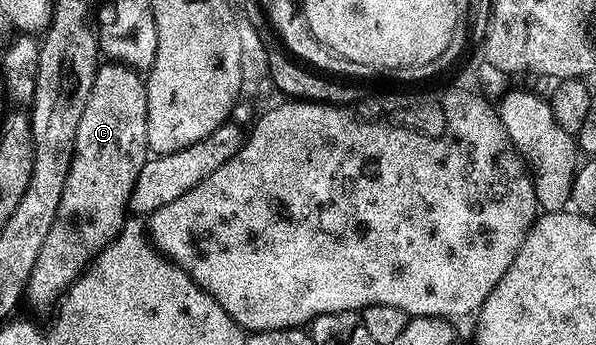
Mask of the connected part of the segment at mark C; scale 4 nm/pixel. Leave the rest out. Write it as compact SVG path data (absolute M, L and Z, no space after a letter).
M104 62L95 72L91 96L85 105L85 113L81 113L81 125L77 125L75 152L69 165L69 177L65 177L65 190L61 192L61 205L57 205L57 217L53 217L53 225L49 233L45 233L41 253L37 253L37 265L33 265L33 273L27 282L26 301L35 307L54 308L67 288L119 236L129 215L137 173L141 173L148 158L147 84L144 76L121 63Z

